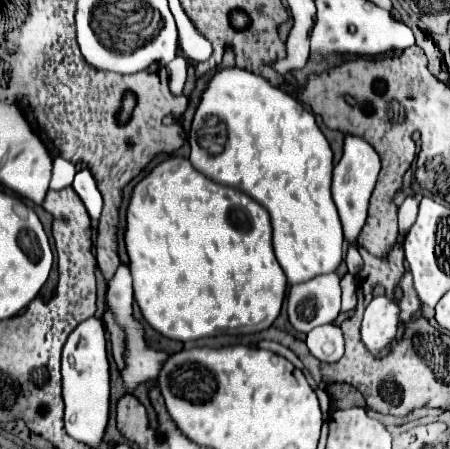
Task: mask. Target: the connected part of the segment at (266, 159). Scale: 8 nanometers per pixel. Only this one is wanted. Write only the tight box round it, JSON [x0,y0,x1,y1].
[188,67,344,285]

